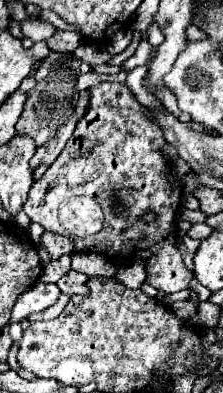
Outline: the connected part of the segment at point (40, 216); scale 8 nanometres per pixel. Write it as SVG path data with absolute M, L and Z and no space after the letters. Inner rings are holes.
M100 82L98 86L90 88L90 108L86 116L78 122L78 128L54 164L38 182L32 184L24 212L32 222L44 226L44 230L72 238L72 254L98 252L110 260L120 256L144 260L150 286L162 292L180 292L188 288L192 280L192 272L184 266L178 252L178 226L174 224L176 212L182 204L182 184L176 180L170 162L160 152L166 144L162 130L146 114L148 112L144 106L122 84ZM118 204L122 204L124 212L114 212ZM148 212L156 214L152 222L142 220L142 216Z

